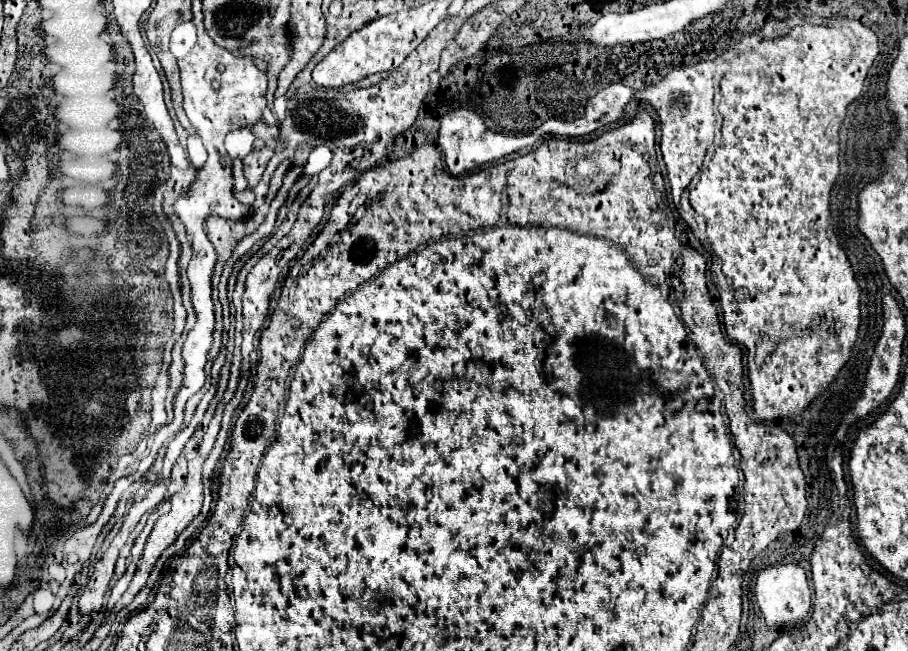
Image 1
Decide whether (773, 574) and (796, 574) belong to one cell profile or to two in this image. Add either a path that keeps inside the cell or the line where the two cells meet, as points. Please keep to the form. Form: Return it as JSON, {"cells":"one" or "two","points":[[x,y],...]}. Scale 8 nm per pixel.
{"cells":"one","points":[[771,582],[790,577]]}

